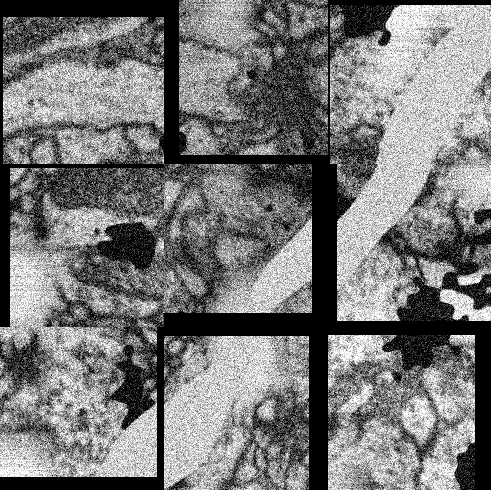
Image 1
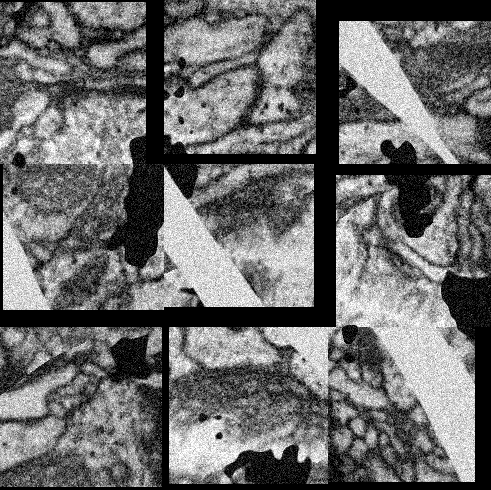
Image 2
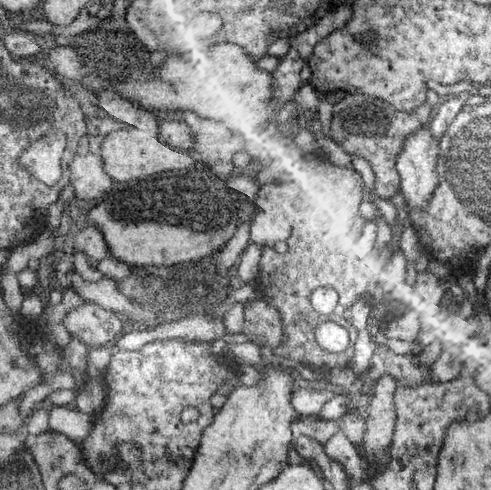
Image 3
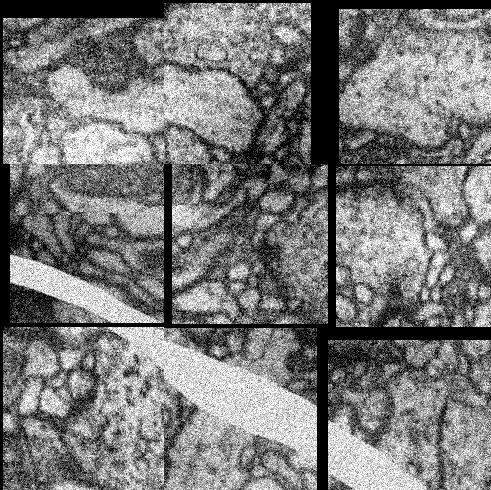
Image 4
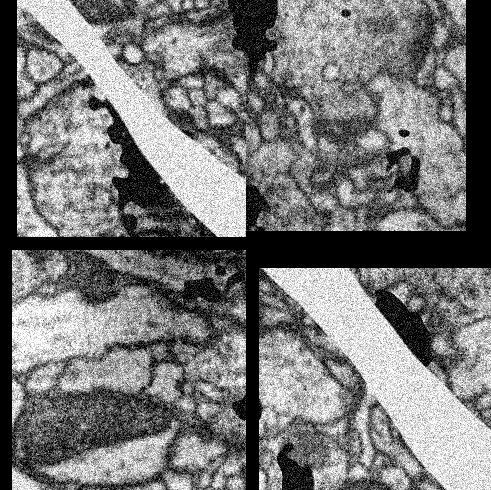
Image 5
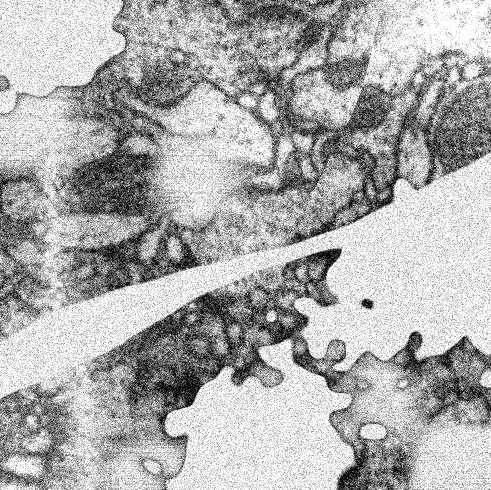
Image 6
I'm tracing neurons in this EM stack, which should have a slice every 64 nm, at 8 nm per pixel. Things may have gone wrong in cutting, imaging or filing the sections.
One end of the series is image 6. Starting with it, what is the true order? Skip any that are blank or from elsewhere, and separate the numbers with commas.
6, 3, 4, 5, 1, 2

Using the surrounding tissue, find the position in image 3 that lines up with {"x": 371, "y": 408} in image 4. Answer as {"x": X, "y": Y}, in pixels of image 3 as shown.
{"x": 371, "y": 422}

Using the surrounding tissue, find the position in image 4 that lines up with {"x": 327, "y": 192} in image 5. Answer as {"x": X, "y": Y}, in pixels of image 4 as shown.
{"x": 358, "y": 420}

